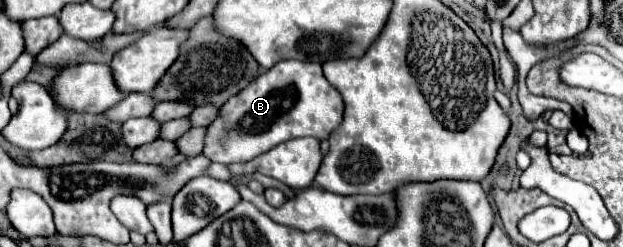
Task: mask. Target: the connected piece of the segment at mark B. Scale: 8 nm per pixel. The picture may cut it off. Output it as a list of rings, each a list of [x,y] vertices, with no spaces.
[[[282,60],[268,72],[250,82],[236,98],[230,98],[216,120],[206,128],[202,154],[212,162],[232,164],[252,160],[284,140],[312,136],[328,140],[340,126],[344,102],[340,92],[324,78],[322,66],[316,62]]]

